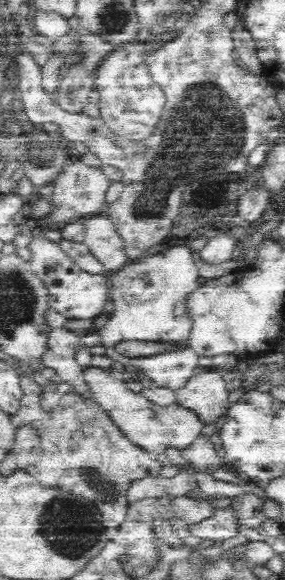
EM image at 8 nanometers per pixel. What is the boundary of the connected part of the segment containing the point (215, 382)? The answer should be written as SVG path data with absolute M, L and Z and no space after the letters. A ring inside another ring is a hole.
M217 369L191 377L189 385L175 393L177 405L193 411L203 425L215 425L221 417L229 415L229 391L223 373Z

